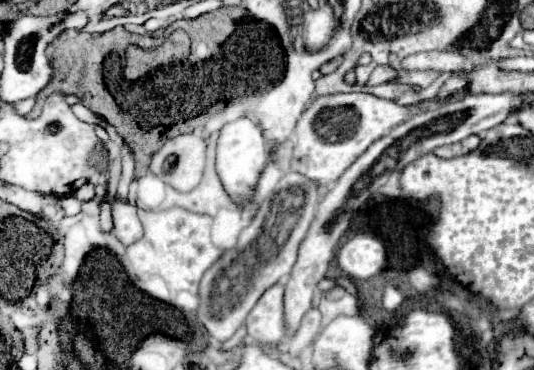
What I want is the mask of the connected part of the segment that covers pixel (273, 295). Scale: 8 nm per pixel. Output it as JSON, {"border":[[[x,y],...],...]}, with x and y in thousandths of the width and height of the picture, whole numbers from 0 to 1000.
{"border":[[[519,765],[481,814],[463,851],[463,900],[481,927],[522,932],[537,900],[530,851],[530,770]]]}

